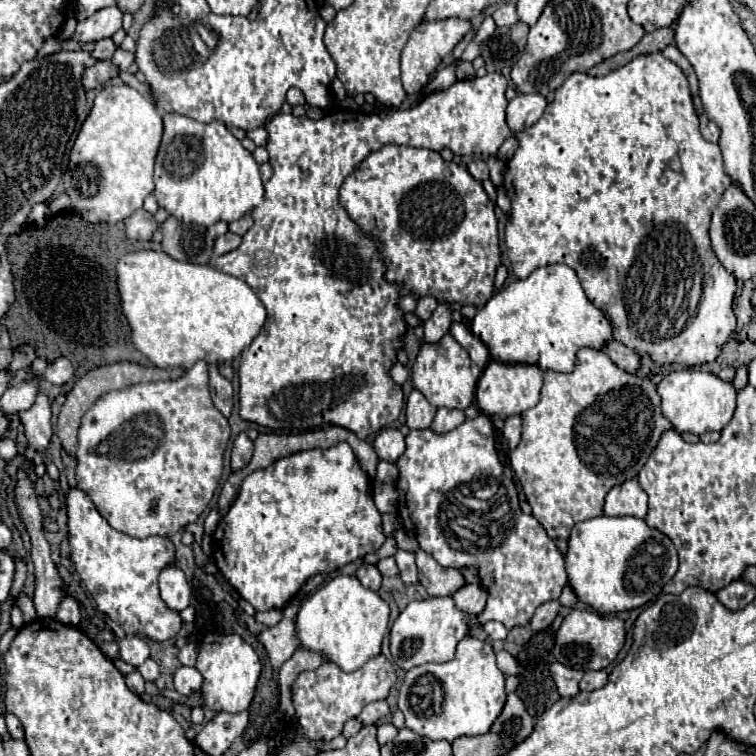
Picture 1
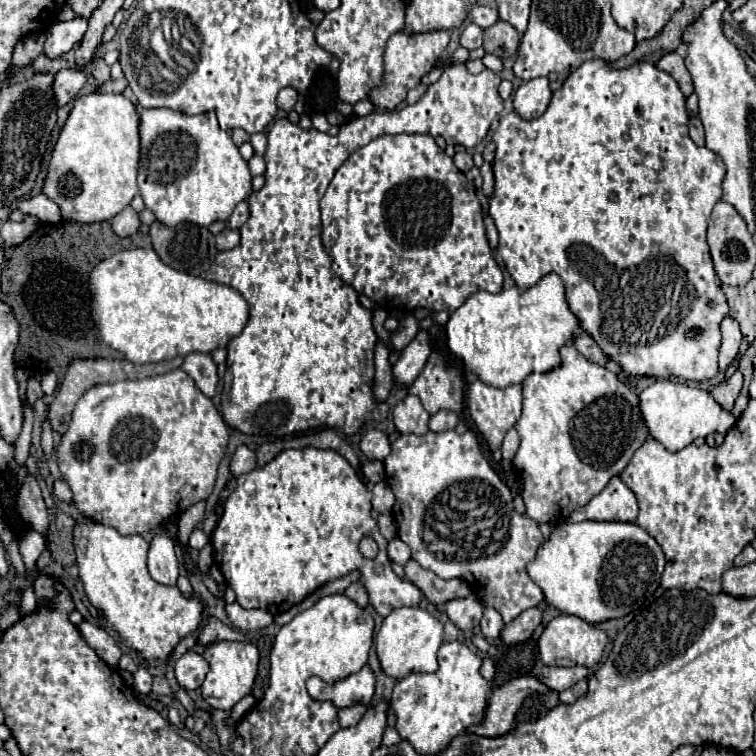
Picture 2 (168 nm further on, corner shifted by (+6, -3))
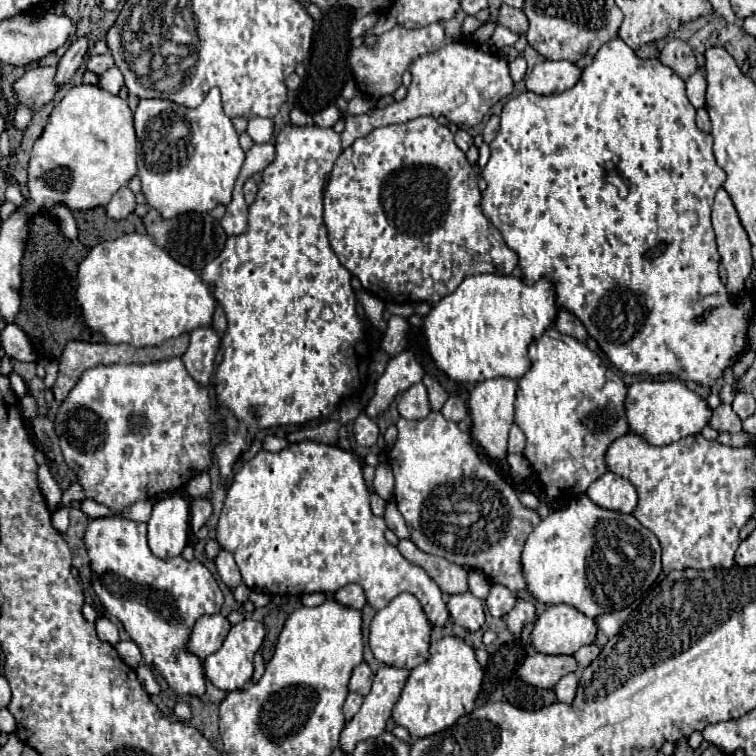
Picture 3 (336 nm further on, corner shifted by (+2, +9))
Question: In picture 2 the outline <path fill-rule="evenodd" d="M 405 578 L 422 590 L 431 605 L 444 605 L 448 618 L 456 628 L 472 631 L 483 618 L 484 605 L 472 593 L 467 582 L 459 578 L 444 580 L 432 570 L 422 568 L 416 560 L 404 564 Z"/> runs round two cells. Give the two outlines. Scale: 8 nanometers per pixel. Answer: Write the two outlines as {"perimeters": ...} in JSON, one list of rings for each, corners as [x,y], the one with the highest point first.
{"perimeters":[[[[408,560],[403,569],[405,578],[422,590],[425,599],[431,605],[445,605],[449,600],[465,598],[472,593],[470,585],[464,580],[459,578],[444,580],[436,576],[432,570],[422,568],[416,560]]],[[[470,593],[465,598],[457,598],[445,602],[444,609],[448,618],[456,628],[472,631],[483,618],[484,605],[480,597]]]]}

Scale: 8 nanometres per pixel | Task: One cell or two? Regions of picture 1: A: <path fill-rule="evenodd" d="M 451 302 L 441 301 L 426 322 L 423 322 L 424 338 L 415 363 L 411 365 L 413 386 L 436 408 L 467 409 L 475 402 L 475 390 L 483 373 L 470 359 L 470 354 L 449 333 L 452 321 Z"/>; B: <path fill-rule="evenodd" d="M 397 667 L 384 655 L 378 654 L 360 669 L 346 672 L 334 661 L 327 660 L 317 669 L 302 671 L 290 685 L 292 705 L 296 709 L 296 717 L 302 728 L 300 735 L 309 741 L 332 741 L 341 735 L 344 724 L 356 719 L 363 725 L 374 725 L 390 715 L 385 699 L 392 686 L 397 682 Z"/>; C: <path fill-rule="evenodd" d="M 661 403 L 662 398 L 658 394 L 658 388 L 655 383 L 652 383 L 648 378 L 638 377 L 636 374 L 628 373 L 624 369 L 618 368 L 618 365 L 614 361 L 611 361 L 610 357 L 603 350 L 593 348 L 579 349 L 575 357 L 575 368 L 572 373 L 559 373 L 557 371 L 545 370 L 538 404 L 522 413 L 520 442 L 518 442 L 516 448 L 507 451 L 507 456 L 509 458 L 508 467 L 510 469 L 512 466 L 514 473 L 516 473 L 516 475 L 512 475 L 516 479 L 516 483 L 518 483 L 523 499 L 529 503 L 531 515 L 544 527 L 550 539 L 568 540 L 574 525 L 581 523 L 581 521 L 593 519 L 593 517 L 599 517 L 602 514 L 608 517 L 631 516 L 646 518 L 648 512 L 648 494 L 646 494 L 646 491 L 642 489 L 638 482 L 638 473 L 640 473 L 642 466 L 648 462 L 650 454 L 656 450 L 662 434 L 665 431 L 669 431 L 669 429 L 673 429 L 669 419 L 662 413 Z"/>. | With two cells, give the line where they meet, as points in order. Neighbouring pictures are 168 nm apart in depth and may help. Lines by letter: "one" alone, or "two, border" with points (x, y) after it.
A: two, border (448, 332), (436, 342), (422, 341)
B: two, border (384, 700), (370, 702), (358, 714), (358, 719)
C: two, border (636, 478), (630, 478), (616, 484), (605, 495), (603, 514)

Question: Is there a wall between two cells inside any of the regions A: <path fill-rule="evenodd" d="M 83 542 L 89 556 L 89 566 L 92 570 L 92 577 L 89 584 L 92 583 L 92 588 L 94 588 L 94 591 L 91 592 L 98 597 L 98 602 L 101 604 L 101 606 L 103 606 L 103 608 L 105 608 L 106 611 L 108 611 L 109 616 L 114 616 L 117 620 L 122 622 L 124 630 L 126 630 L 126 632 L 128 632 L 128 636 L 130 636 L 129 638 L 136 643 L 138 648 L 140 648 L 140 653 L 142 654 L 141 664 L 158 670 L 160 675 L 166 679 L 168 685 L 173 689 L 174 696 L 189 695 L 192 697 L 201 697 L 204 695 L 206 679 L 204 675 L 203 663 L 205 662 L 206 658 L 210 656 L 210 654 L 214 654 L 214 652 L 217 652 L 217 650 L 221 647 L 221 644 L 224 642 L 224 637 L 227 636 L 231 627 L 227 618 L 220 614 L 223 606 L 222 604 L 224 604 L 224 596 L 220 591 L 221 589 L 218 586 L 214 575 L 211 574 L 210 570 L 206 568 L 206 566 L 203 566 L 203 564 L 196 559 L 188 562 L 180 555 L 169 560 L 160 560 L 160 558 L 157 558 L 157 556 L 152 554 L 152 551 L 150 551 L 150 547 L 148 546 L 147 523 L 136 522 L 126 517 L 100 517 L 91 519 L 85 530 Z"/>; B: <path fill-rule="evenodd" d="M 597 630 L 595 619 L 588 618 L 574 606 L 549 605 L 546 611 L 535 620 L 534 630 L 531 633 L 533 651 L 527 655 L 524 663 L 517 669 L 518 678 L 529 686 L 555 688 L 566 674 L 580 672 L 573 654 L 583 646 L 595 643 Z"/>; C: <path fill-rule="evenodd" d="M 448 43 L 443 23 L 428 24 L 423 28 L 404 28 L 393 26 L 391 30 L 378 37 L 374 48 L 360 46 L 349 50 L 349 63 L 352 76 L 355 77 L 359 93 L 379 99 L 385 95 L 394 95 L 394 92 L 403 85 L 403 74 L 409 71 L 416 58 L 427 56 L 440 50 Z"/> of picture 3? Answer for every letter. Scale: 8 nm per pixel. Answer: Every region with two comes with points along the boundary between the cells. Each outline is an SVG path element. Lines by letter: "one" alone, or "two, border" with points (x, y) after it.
A: two, border (219, 613), (202, 615), (195, 622), (185, 641), (184, 647), (202, 663)
B: two, border (533, 651), (553, 654), (572, 655)
C: one

